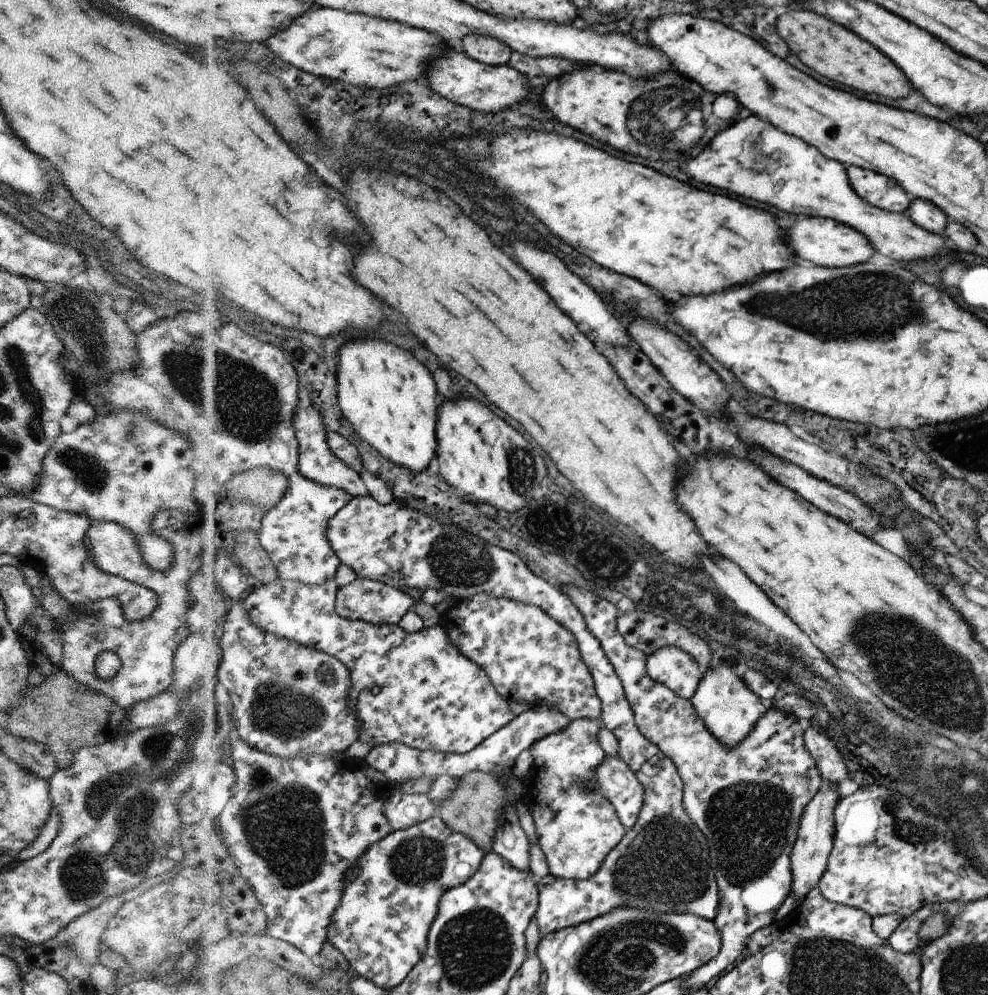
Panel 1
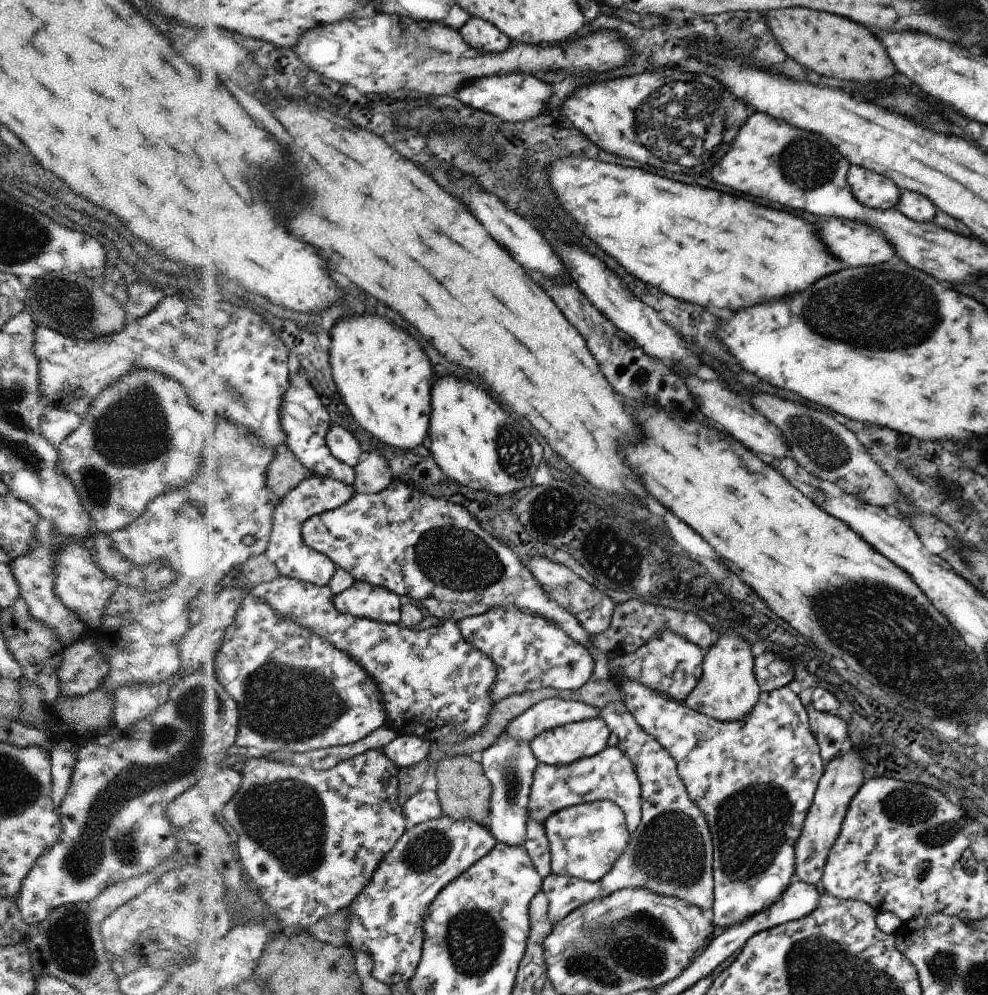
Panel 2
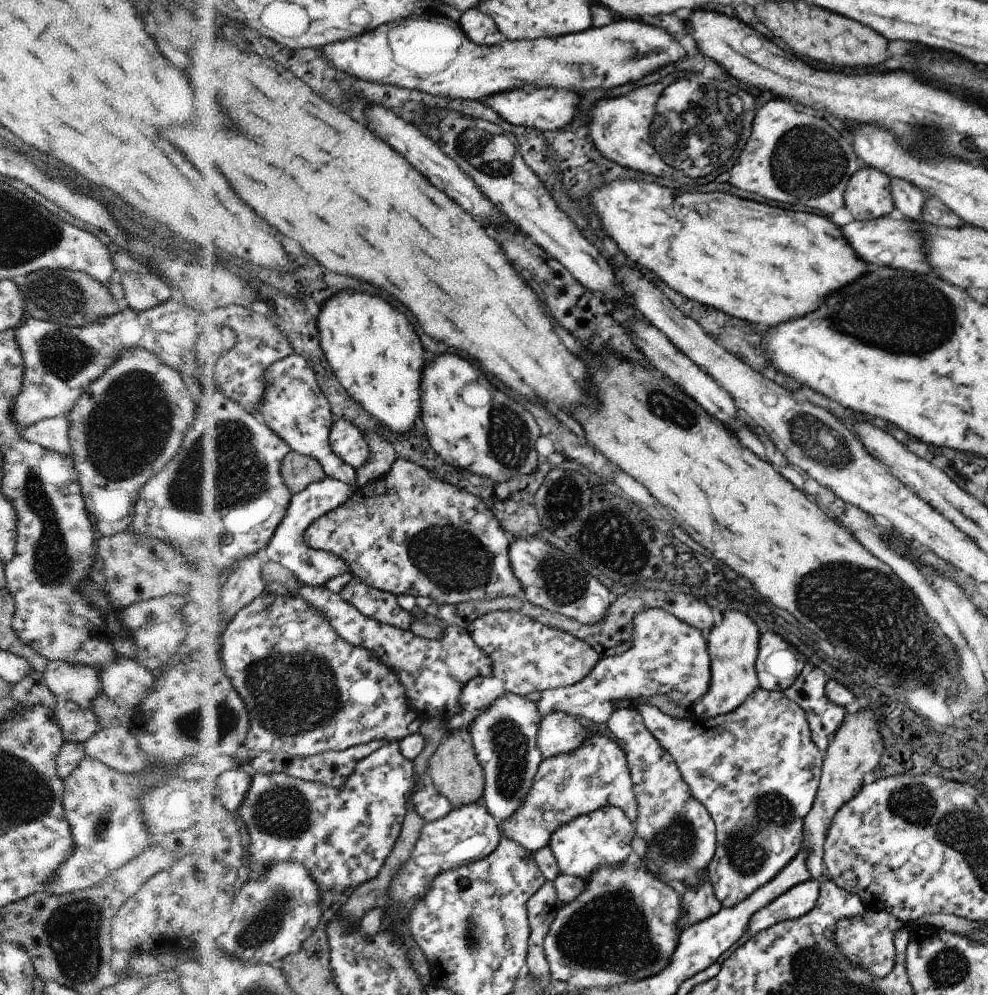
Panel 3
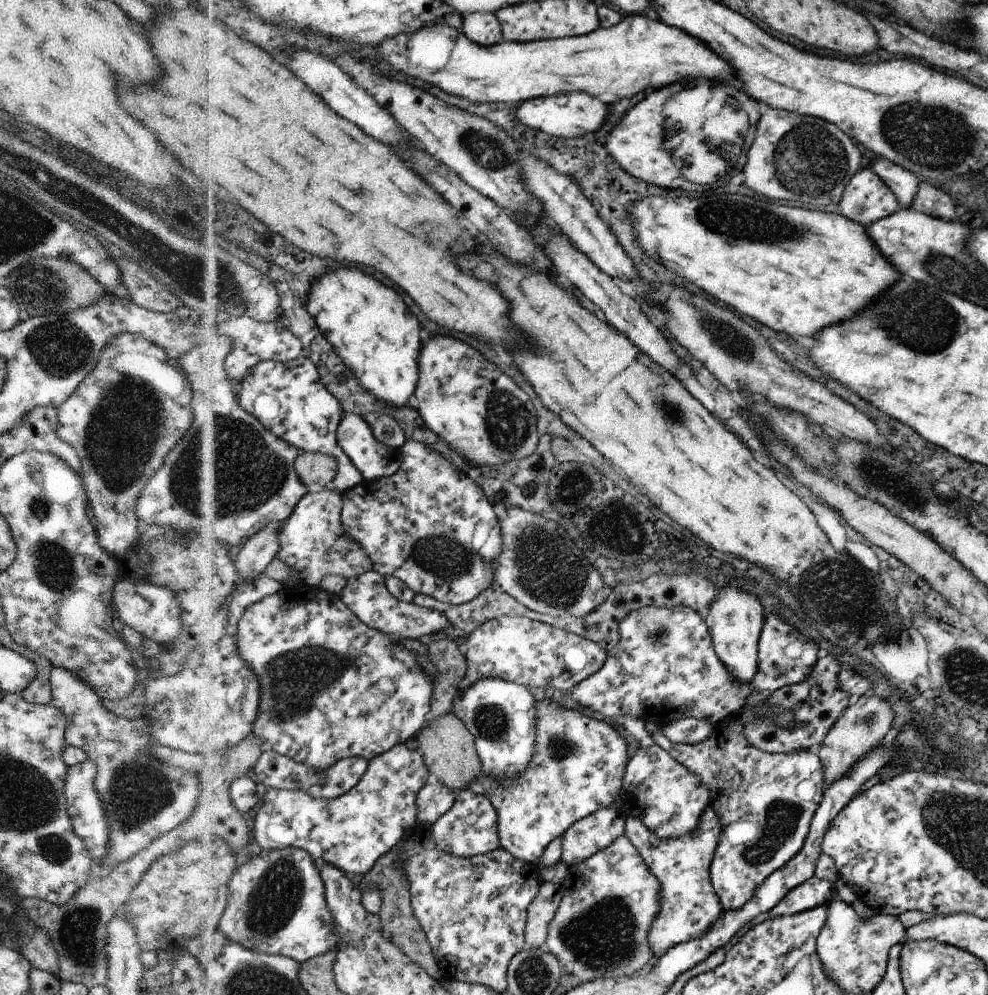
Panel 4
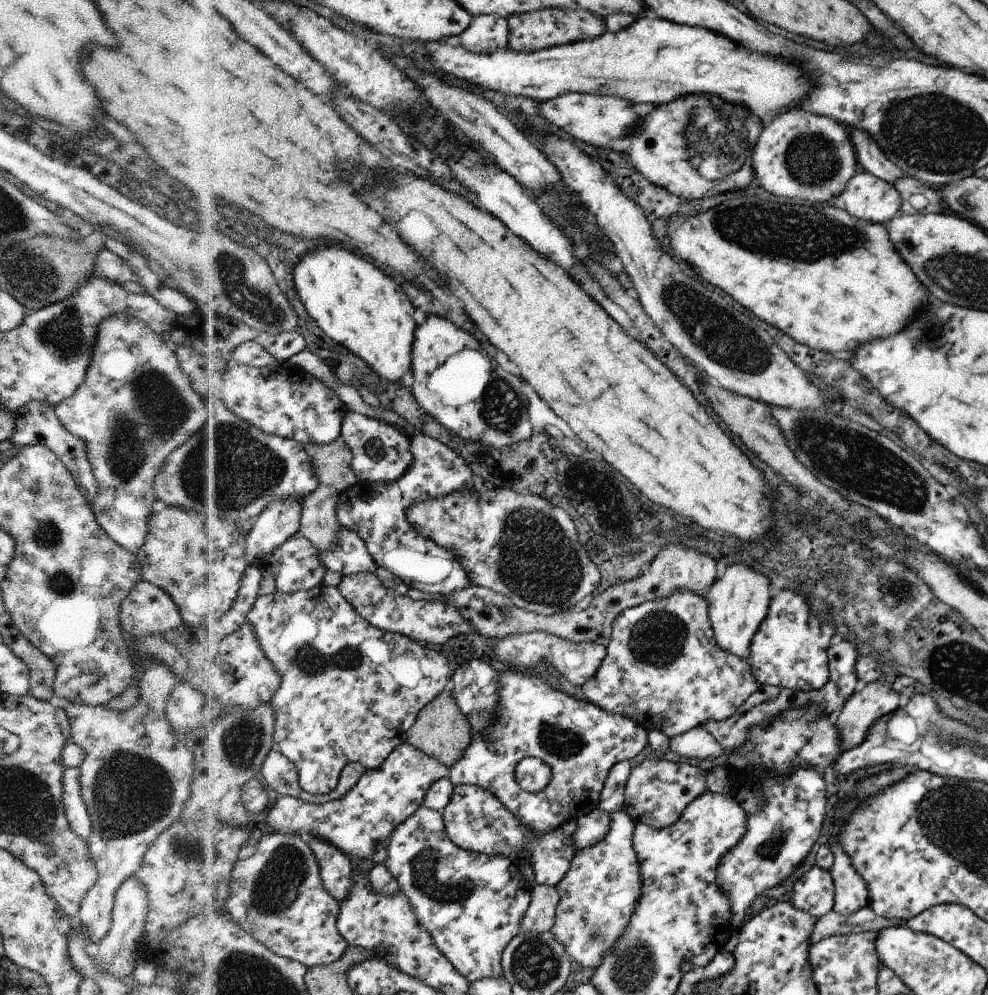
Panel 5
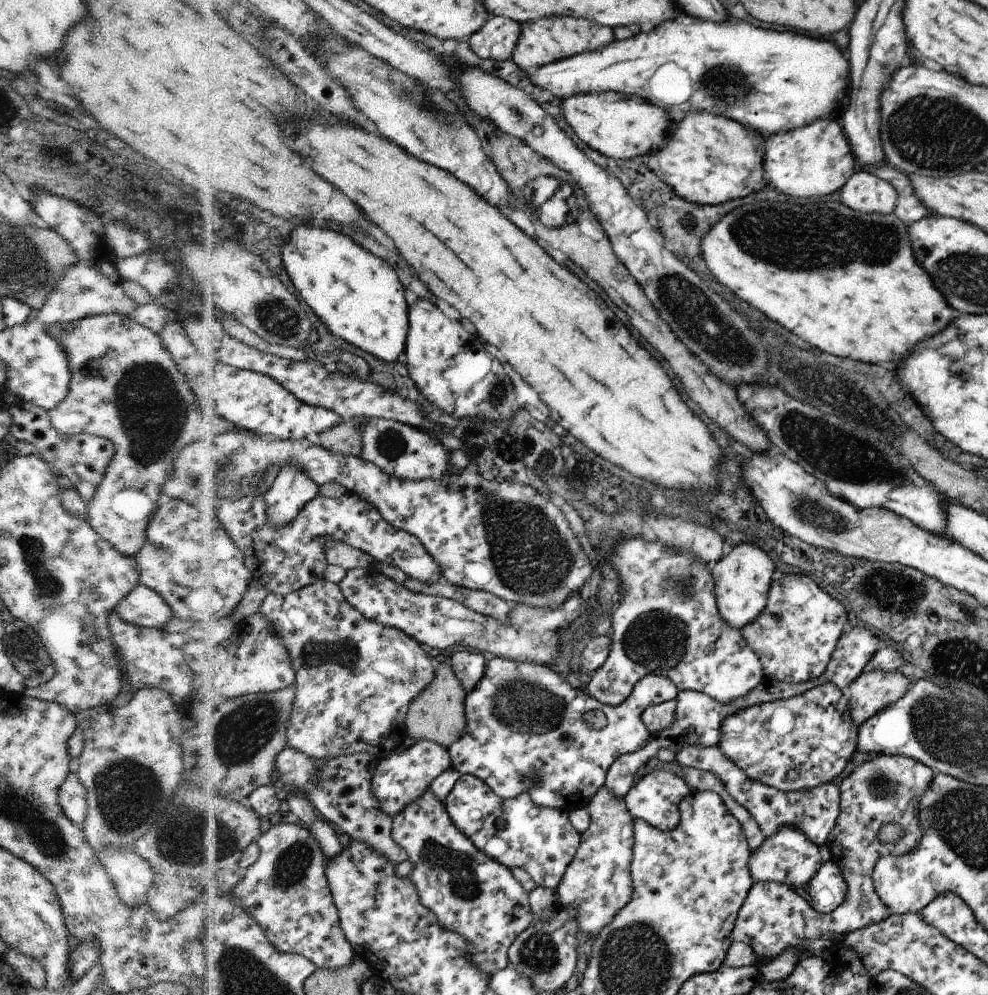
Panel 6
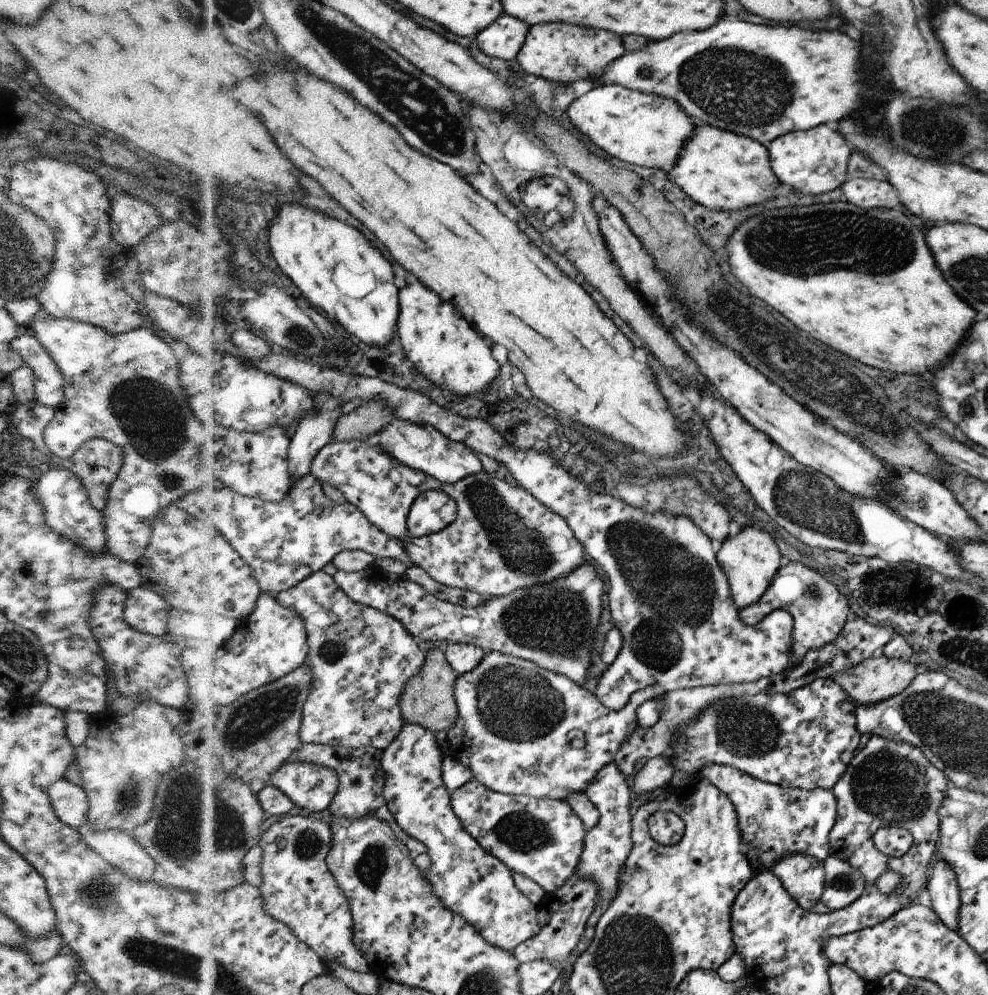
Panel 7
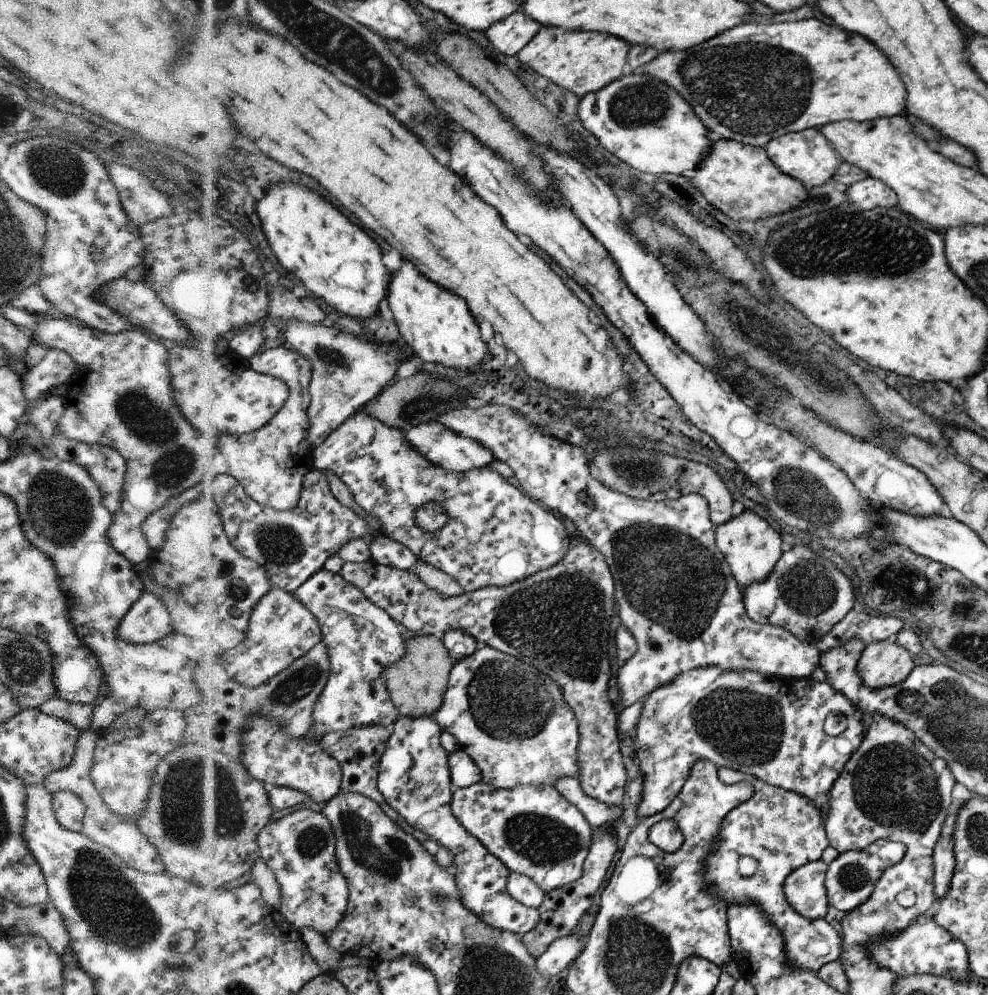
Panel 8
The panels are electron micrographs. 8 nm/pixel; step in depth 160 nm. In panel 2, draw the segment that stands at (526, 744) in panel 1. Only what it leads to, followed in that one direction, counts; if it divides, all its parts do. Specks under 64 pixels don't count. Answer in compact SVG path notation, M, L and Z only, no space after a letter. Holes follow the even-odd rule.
M550 698L538 702L533 708L513 719L504 732L514 740L531 742L542 732L596 716L600 716L600 709L594 706L574 700ZM404 735L384 746L384 750L398 768L412 768L430 757L430 743L422 736Z

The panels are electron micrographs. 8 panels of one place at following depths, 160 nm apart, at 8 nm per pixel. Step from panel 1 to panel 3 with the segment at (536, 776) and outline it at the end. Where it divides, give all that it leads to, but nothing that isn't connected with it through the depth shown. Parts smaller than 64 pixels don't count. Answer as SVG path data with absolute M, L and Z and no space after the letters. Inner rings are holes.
M552 712L542 717L538 743L544 759L552 755L562 755L566 751L576 751L592 736L593 726L580 723L568 713ZM608 805L587 815L580 815L571 823L558 828L549 845L560 872L586 881L600 867L617 867L626 863L634 852L632 840L635 834L634 822L627 813L621 808Z

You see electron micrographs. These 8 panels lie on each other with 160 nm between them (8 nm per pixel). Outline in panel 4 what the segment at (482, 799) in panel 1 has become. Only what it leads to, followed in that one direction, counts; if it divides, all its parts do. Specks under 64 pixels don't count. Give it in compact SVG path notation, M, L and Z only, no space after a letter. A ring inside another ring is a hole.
M454 712L440 718L436 717L434 720L430 719L428 722L429 725L419 732L417 739L434 775L434 780L440 780L450 788L460 788L460 790L474 786L474 780L482 774L482 761L475 747L475 735Z

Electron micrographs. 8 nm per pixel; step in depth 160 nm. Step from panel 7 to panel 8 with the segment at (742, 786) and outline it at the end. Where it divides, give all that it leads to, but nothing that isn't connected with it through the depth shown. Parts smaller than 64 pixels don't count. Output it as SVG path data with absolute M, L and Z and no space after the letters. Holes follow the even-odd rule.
M718 767L720 780L724 784L733 785L740 781L751 784L754 788L752 796L735 807L722 824L722 831L716 839L718 846L707 856L706 860L706 880L710 882L710 890L714 890L718 896L727 901L728 907L732 905L745 905L755 903L759 908L771 918L775 927L783 934L786 942L786 954L790 958L791 966L794 969L802 969L816 973L820 967L826 966L832 961L844 959L844 944L840 940L839 934L825 919L810 920L797 913L787 901L783 892L784 879L797 868L805 865L809 861L819 861L823 852L830 846L827 836L826 821L818 806L808 797L800 796L798 793L788 791L768 784L752 775L737 771L733 768ZM740 856L752 856L758 861L758 871L749 877L741 876L738 872L738 859ZM926 914L919 916L915 923L909 925L901 933L896 933L879 942L870 943L865 949L871 953L871 959L876 961L876 964L890 969L900 977L933 974L967 979L968 975L972 975L966 945Z

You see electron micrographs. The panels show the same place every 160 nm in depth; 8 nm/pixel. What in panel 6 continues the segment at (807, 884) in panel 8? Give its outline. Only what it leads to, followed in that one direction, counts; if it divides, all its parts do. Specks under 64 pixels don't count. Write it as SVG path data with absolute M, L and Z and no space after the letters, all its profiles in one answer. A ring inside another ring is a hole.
M788 826L765 839L762 846L751 853L750 858L750 871L754 881L779 882L788 885L792 890L810 884L822 866L819 846L802 830Z

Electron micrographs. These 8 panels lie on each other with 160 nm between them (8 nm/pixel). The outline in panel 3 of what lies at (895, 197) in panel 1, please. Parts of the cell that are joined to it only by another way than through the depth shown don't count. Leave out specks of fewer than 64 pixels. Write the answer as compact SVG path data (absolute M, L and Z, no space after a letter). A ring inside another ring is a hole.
M865 166L847 184L845 206L856 221L885 217L895 208L891 180L885 172Z

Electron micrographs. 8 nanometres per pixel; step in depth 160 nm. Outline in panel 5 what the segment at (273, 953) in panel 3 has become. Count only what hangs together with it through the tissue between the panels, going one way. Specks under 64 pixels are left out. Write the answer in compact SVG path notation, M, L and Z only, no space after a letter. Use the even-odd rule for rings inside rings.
M272 830L263 835L258 847L258 852L252 858L240 860L236 865L232 879L232 896L226 911L276 954L300 961L310 968L338 962L348 952L350 944L343 932L340 932L341 902L324 882L315 849L302 835Z

